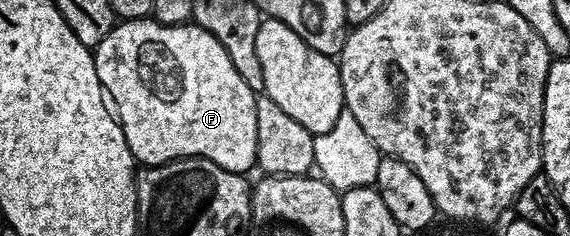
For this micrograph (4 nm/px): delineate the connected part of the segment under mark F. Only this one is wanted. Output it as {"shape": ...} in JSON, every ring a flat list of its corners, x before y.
{"shape":[[152,18,144,20,122,19,120,22,114,23,107,38,103,38,103,42,99,42,99,46,93,52,93,61,95,62,95,70,99,74,101,87,104,88,106,97,111,101,112,111,116,115,117,122,127,138,127,146,138,165,166,164,172,160,186,160,189,156,202,156,205,160,215,162,215,166,223,166,223,170,242,174,248,173,248,168,252,169,256,165,257,119,255,118,255,106,257,105,257,96,251,90,251,86,247,86,247,82,243,82,239,70,235,70,235,66,231,66,231,57,227,54,227,50,223,50,219,38,215,38,207,30,203,30,196,22,169,27]]}

